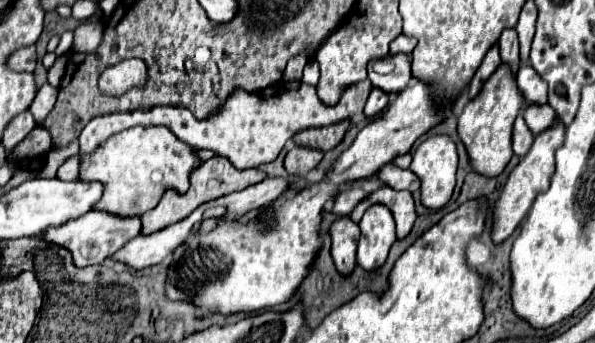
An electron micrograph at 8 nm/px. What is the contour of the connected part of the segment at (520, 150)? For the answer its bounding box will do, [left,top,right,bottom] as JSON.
[513,114,535,156]

